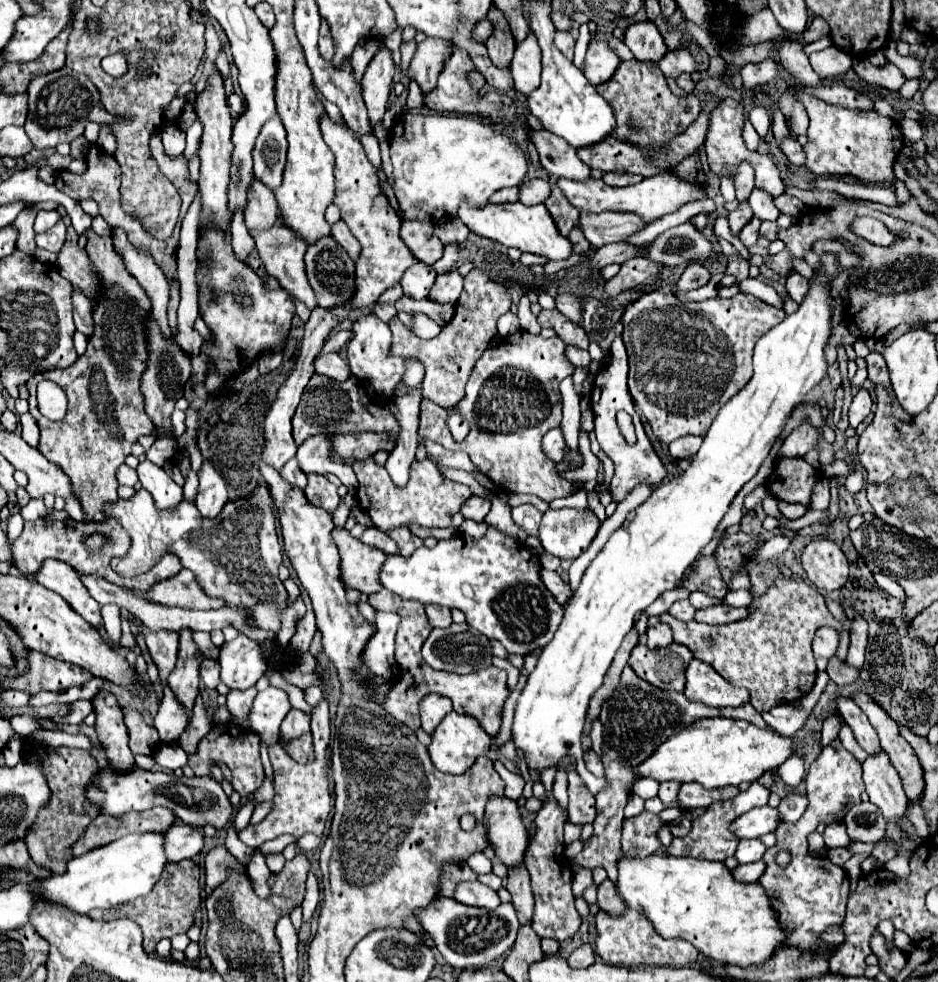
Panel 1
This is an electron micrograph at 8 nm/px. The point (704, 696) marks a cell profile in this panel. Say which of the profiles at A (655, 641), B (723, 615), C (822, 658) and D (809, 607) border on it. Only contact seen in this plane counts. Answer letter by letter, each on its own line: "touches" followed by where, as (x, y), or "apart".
A: apart
B: apart
C: apart
D: touches (724, 677)

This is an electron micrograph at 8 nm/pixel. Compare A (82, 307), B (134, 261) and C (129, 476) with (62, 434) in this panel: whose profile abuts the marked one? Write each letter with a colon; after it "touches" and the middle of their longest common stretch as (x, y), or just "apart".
A: touches (91, 317)
B: touches (133, 274)
C: touches (116, 474)

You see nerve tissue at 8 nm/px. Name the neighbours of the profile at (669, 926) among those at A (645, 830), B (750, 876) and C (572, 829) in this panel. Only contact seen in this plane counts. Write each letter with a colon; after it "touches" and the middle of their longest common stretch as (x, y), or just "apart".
A: touches (642, 856)
B: touches (739, 881)
C: apart

